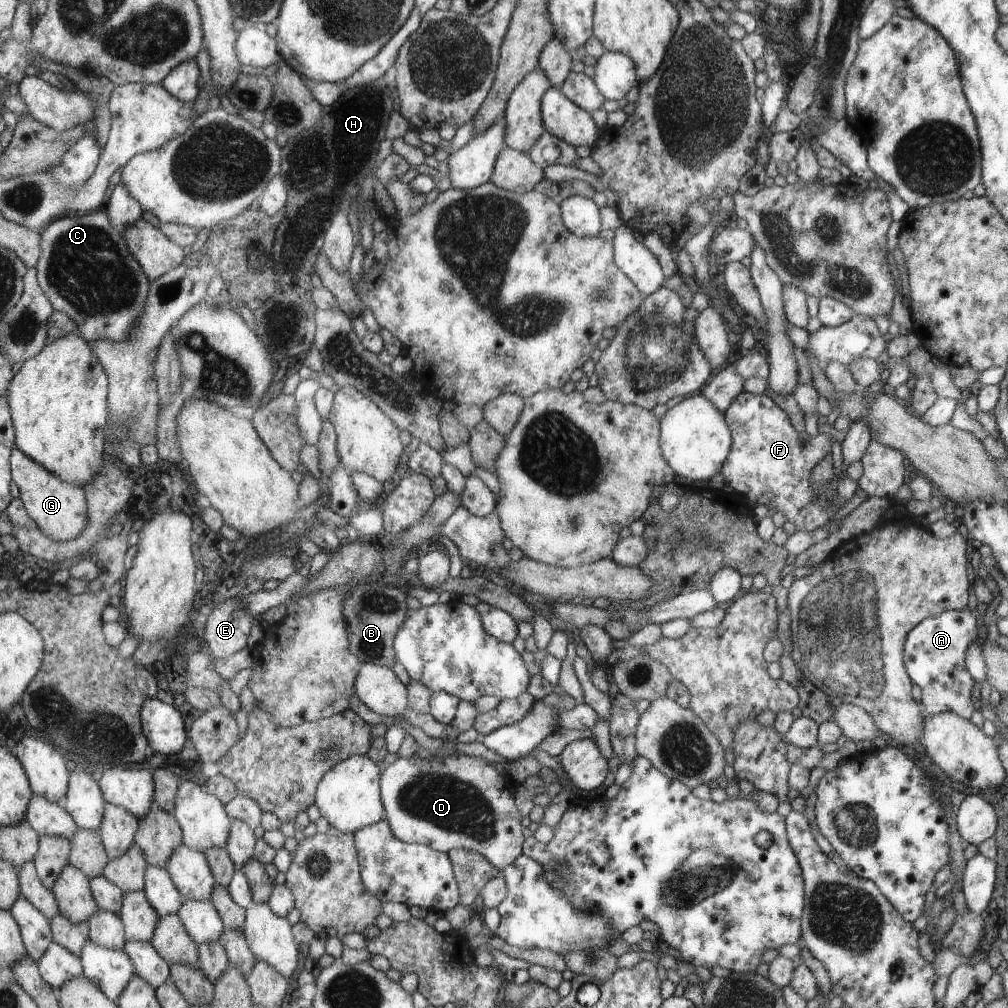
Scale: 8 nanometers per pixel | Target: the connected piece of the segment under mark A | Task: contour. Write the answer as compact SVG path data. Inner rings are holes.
M969 607L964 610L947 610L936 618L926 618L906 637L904 656L905 666L910 678L922 691L922 708L926 716L934 716L941 712L954 712L971 720L974 714L972 688L974 678L966 669L966 650L972 642L977 642L981 620L976 611Z

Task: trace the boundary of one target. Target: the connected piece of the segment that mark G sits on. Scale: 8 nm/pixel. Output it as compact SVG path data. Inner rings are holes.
M17 448L13 452L13 477L18 485L20 499L29 511L30 518L37 522L43 531L56 542L70 542L85 532L89 525L90 510L82 487L62 482L53 471L46 470L39 462L34 462L27 454Z

